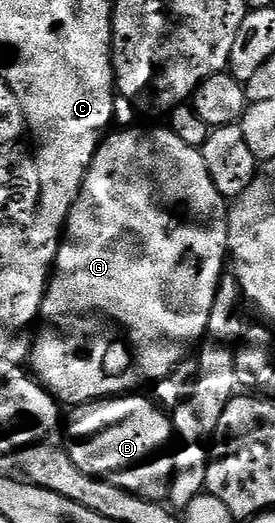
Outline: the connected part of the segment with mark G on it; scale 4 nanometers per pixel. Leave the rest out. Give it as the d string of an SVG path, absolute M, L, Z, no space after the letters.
M133 126L113 131L105 136L100 149L94 154L86 178L82 182L78 202L74 202L74 210L70 210L66 239L58 250L56 267L52 269L52 278L48 281L48 292L44 295L44 301L40 307L42 323L34 336L30 365L32 364L33 370L36 371L35 379L64 406L68 404L83 406L98 400L132 394L143 389L140 388L143 384L151 386L158 380L167 380L172 375L172 371L191 353L188 351L192 347L193 351L203 341L204 331L210 322L210 310L214 310L214 298L220 285L220 277L226 272L226 261L230 256L228 250L229 205L226 203L226 197L218 194L218 186L214 186L210 178L210 170L206 170L203 151L194 146L186 146L186 142L182 142L182 138L178 138L178 134L174 134L167 126L140 127Z

